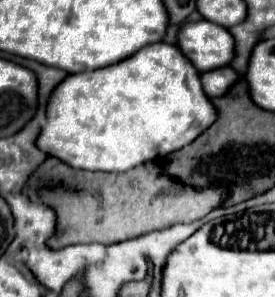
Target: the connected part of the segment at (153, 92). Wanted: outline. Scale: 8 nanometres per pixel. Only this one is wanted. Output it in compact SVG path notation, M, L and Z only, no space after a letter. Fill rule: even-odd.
M168 43L148 45L148 49L140 49L124 65L108 65L108 69L94 69L92 73L70 73L68 81L60 81L48 99L46 119L40 127L36 147L48 157L88 171L128 171L144 161L162 159L192 143L216 121L216 109L198 85L198 77L200 73L182 51Z

